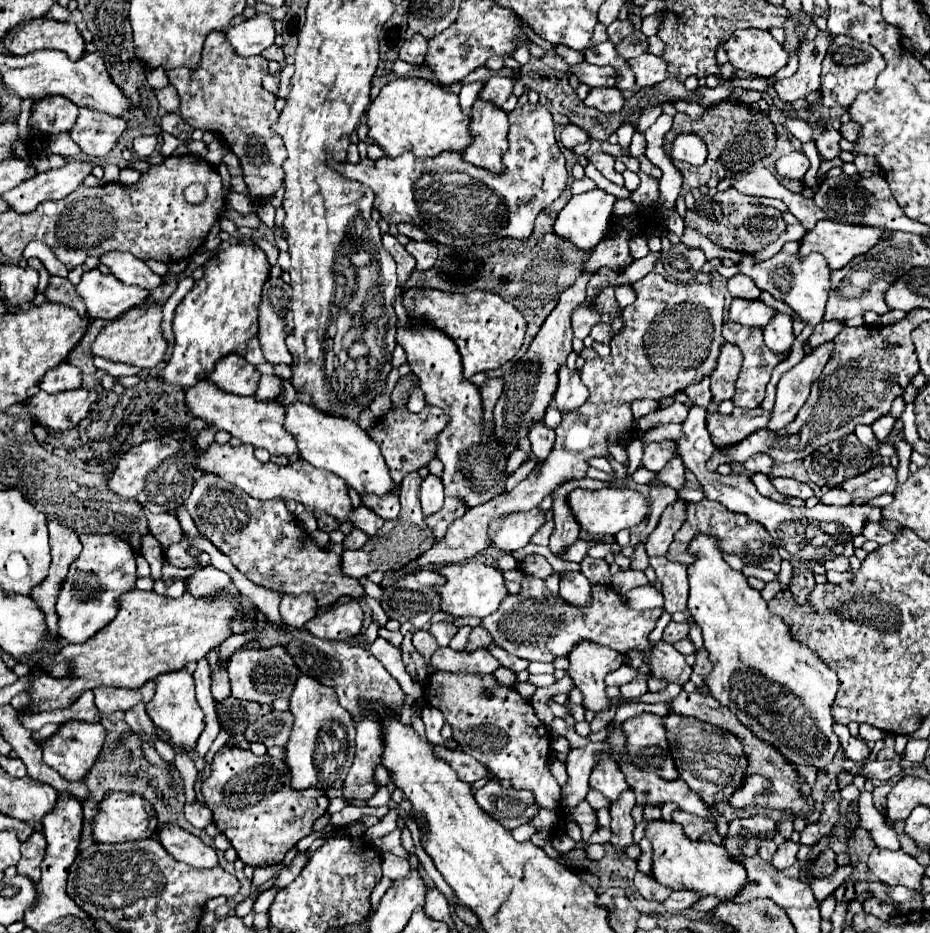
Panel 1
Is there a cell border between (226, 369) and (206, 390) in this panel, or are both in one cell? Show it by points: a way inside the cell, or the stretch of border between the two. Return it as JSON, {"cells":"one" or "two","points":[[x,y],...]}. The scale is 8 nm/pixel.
{"cells":"two","points":[[208,378],[209,380],[211,380],[211,382],[214,382],[221,390],[224,390],[229,394],[237,394],[237,396],[255,395]]}

